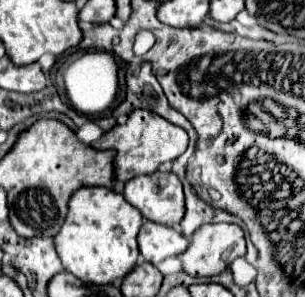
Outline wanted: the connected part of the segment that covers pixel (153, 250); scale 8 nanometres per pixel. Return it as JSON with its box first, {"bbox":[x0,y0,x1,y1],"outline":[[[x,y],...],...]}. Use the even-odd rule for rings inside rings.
{"bbox":[138,222,188,264],"outline":[[[144,222],[138,234],[138,248],[144,260],[158,264],[164,258],[178,256],[188,248],[188,240],[172,226]]]}

